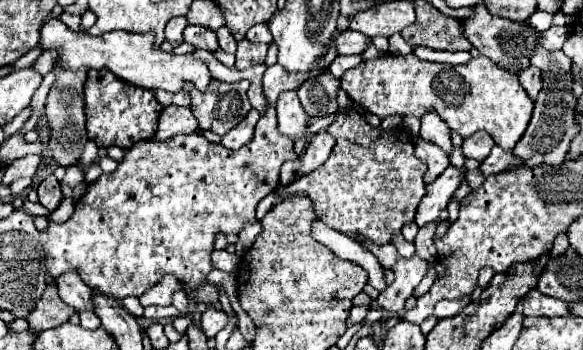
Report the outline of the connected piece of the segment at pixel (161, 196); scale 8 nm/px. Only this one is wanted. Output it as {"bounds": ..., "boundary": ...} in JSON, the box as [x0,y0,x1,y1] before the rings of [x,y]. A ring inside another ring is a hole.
{"bounds":[40,64,308,306],"boundary":[[[274,64],[274,66],[268,66],[266,72],[264,72],[264,82],[262,82],[262,90],[264,90],[264,96],[266,96],[266,110],[264,114],[260,116],[258,124],[256,124],[256,130],[254,130],[254,136],[252,140],[242,146],[240,150],[236,152],[230,152],[226,150],[222,144],[212,144],[208,142],[202,134],[192,134],[192,136],[176,136],[172,140],[164,140],[164,142],[156,142],[156,140],[144,140],[144,142],[136,142],[136,146],[124,150],[124,160],[118,162],[118,168],[112,172],[112,174],[102,174],[94,184],[88,186],[86,194],[76,202],[76,208],[74,208],[74,214],[64,222],[64,224],[54,224],[50,222],[48,230],[46,232],[40,232],[40,244],[46,252],[46,270],[58,278],[62,276],[64,272],[76,272],[92,290],[100,292],[100,294],[106,294],[106,296],[112,296],[116,298],[118,302],[122,302],[122,298],[126,296],[142,296],[146,290],[154,288],[164,276],[172,274],[178,278],[178,282],[184,286],[184,290],[188,292],[190,298],[194,298],[196,302],[204,302],[206,306],[214,306],[218,302],[218,286],[208,282],[208,274],[214,270],[214,264],[210,260],[210,254],[214,250],[214,240],[218,234],[238,234],[248,222],[256,222],[256,204],[270,192],[274,192],[278,188],[278,174],[280,174],[280,166],[286,162],[286,160],[296,160],[298,154],[294,152],[292,148],[292,142],[288,138],[284,138],[278,130],[276,130],[276,98],[278,94],[286,92],[286,90],[296,90],[308,76],[292,76],[288,74],[280,64]]]}

